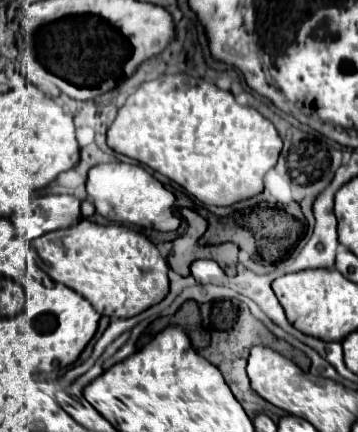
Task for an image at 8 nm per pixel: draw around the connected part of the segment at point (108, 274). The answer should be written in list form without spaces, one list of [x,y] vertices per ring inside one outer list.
[[[79,221],[67,229],[45,233],[33,241],[43,271],[83,295],[99,315],[133,317],[163,301],[169,291],[169,265],[159,249],[143,235],[121,225]]]

